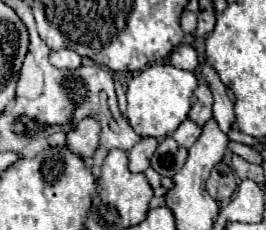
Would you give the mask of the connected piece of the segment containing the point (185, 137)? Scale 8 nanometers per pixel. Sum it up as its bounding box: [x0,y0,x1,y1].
[172,118,202,148]

